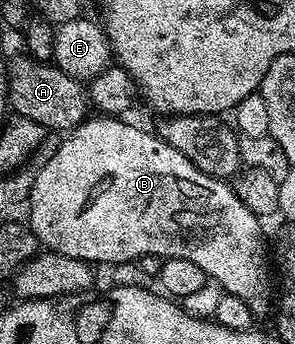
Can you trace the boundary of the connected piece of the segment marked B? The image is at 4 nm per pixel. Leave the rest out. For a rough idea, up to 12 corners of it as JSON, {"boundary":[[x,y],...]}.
{"boundary":[[82,120],[27,226],[97,263],[187,258],[254,314],[262,221],[152,131]]}

